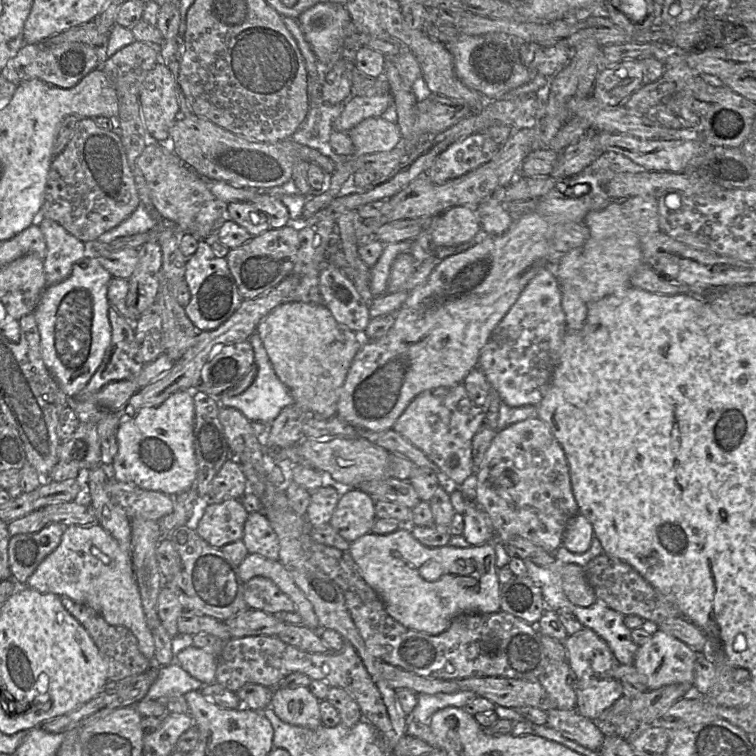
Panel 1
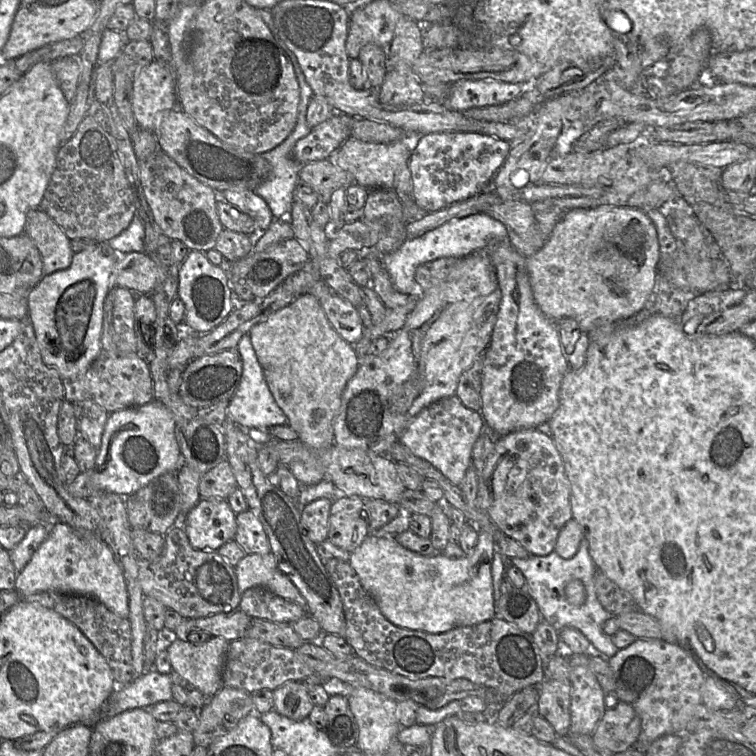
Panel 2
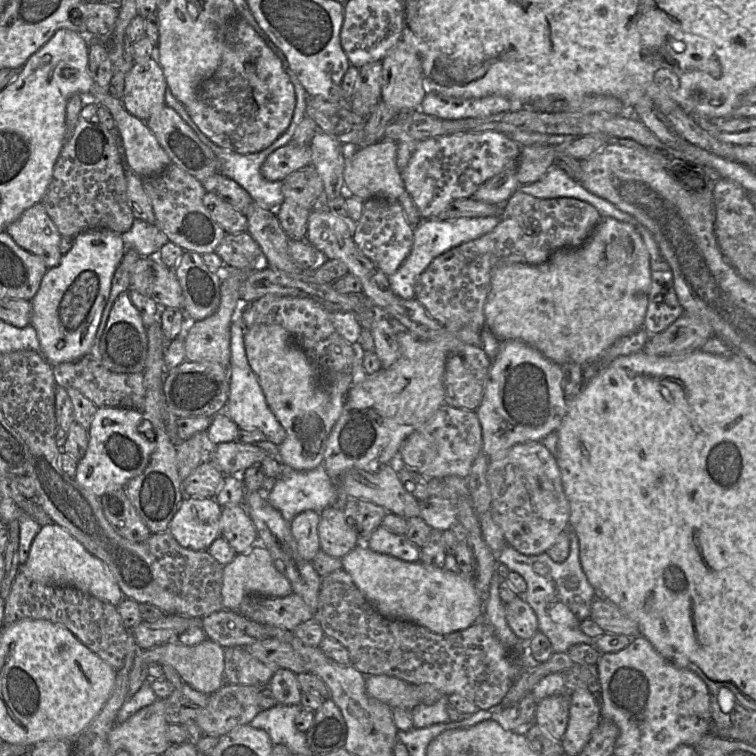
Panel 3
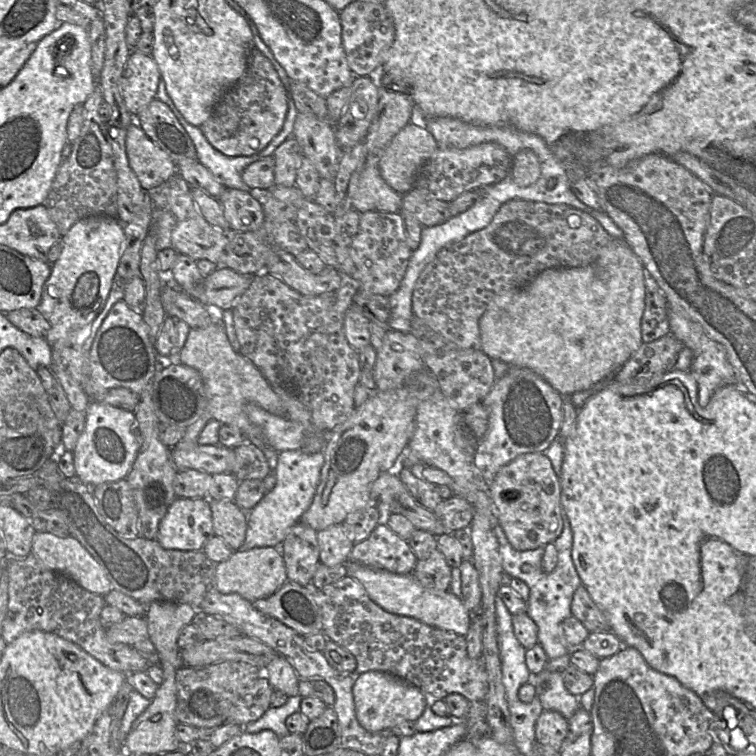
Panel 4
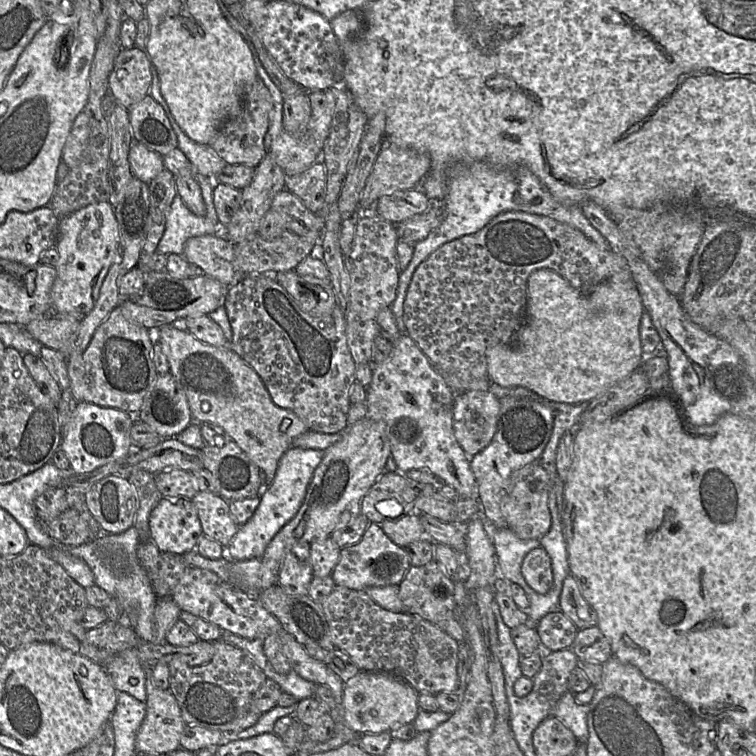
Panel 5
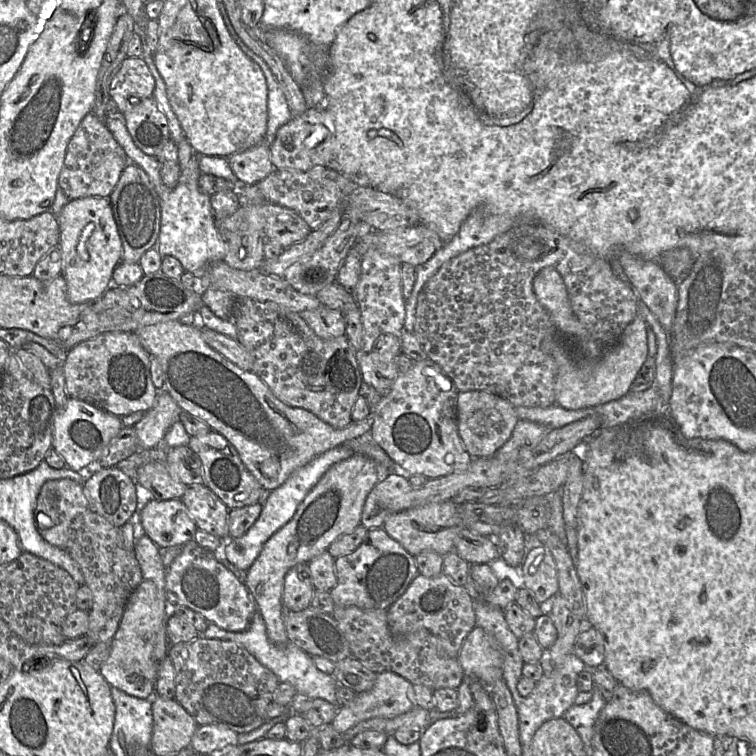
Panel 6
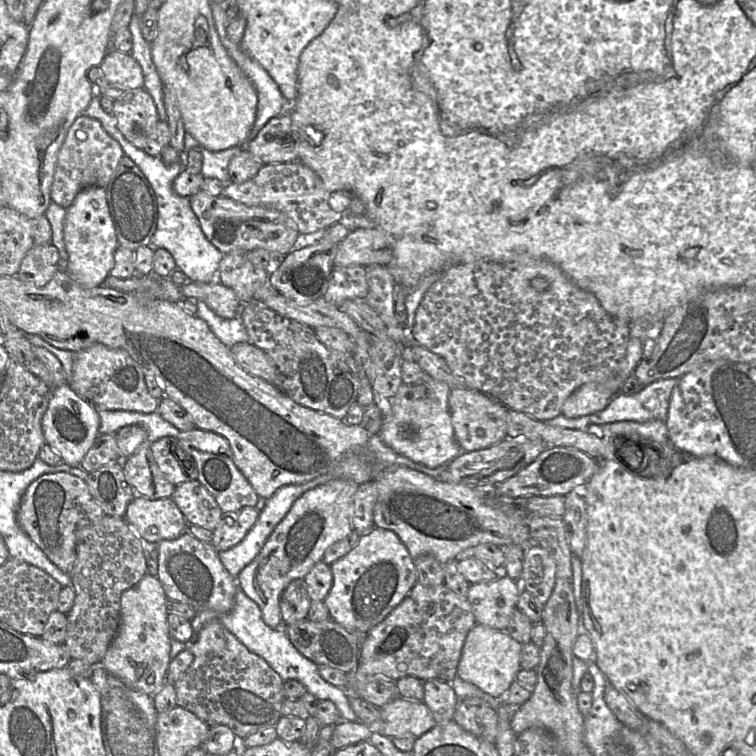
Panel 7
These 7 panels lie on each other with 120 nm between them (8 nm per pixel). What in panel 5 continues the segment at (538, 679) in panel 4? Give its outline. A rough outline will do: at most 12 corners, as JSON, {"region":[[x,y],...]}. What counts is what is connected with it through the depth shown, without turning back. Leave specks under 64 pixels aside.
{"region":[[568,690],[551,716],[569,728],[579,743],[588,739],[589,705]]}

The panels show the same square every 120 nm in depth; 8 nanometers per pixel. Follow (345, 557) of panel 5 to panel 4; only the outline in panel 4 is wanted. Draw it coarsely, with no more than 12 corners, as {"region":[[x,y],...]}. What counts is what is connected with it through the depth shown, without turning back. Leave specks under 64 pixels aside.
{"region":[[380,522],[349,561],[404,575],[418,559]]}

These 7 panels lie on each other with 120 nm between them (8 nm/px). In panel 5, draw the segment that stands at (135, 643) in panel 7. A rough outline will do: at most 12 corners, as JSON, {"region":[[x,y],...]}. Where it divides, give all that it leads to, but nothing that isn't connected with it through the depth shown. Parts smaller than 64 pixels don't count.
{"region":[[139,649],[116,654],[105,670],[117,691],[146,702]]}

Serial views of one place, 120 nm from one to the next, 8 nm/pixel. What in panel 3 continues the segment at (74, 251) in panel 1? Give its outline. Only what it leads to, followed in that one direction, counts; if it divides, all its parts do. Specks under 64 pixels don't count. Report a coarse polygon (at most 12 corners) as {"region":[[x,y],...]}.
{"region":[[42,203],[5,232],[48,268],[59,264],[62,235]]}

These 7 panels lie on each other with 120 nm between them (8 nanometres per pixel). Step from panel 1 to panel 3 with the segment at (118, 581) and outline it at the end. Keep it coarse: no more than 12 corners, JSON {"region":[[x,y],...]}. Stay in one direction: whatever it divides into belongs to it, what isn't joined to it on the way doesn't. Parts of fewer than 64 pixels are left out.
{"region":[[53,522],[20,570],[114,606],[124,598],[105,563]]}

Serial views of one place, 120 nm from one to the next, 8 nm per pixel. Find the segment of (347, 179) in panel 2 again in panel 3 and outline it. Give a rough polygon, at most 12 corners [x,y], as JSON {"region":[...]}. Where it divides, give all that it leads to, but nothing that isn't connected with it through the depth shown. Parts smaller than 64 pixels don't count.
{"region":[[312,166],[282,181],[284,201],[312,209],[323,182]]}

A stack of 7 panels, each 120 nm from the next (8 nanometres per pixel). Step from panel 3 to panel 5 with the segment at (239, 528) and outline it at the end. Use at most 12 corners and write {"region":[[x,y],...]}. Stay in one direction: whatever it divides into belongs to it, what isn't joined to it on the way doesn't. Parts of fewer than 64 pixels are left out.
{"region":[[193,498],[203,534],[227,547],[239,526],[229,502]]}

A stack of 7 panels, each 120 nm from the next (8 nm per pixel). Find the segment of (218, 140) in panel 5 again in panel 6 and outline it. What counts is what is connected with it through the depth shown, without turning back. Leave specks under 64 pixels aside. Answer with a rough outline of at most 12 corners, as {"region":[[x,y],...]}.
{"region":[[266,140],[227,157],[238,184],[272,170]]}

